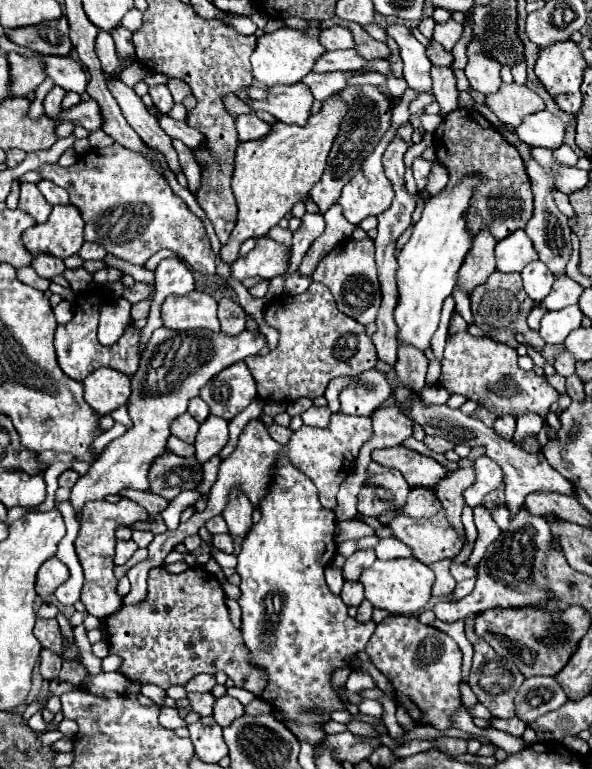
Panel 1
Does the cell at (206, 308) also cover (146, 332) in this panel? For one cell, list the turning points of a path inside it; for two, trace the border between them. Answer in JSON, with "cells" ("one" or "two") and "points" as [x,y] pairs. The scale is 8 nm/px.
{"cells":"two","points":[[164,327],[162,318],[160,318],[160,308],[162,308],[164,300],[173,295],[185,296],[195,289]]}

